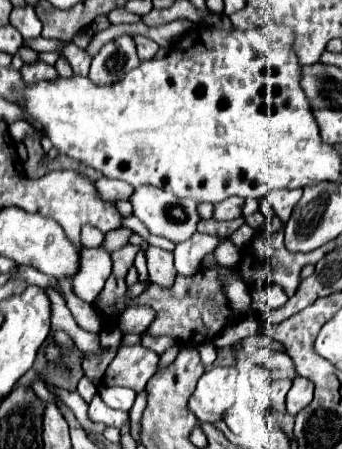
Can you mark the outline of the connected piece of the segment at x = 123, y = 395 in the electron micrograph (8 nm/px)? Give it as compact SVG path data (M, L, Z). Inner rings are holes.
M100 388L98 394L106 406L110 406L114 410L124 410L124 412L128 412L132 408L134 398L136 398L136 392L132 392L128 388Z

